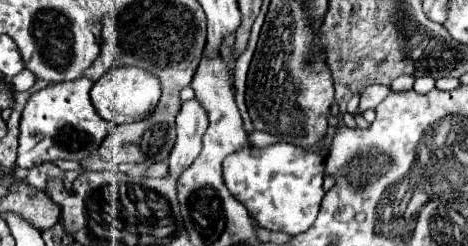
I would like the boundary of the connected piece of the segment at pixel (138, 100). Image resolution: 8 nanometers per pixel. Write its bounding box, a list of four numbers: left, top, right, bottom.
[91,66,161,124]

